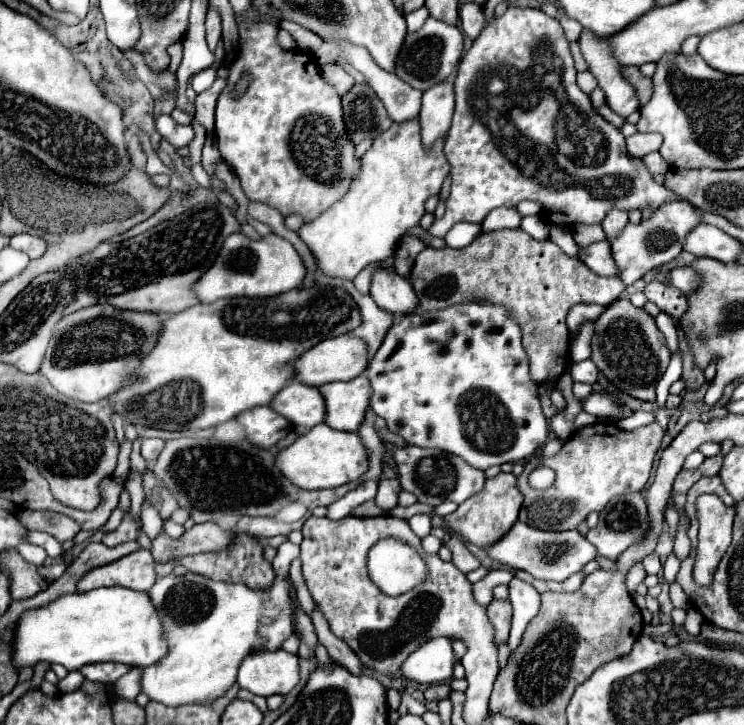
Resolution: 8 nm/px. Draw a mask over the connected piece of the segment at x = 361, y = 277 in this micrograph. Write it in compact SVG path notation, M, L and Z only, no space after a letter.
M392 256L390 260L384 260L384 262L378 262L378 264L370 264L370 266L366 266L366 268L362 270L362 274L358 274L358 276L354 278L354 286L356 286L356 290L362 292L362 294L368 294L372 272L374 272L376 268L382 268L382 266L384 266L384 268L392 268L392 262L394 262L394 256Z

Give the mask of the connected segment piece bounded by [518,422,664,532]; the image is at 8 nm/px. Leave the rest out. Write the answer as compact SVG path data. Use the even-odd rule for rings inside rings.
M596 422L580 428L566 440L558 454L526 462L524 472L518 476L518 488L524 494L520 522L540 530L572 530L584 522L590 512L600 512L614 496L642 490L662 436L664 430L656 422L632 432L620 430L614 422ZM536 466L546 466L556 472L556 480L548 490L536 490L528 484L528 476Z

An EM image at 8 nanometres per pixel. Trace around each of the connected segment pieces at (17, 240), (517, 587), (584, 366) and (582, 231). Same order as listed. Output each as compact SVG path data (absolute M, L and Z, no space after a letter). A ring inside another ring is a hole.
M18 234L18 236L12 236L10 238L10 246L16 248L16 250L22 250L30 256L30 260L34 258L40 258L46 250L46 242L38 236L32 236L32 234Z
M516 576L512 578L508 588L510 588L510 604L512 604L512 612L514 612L508 646L510 646L510 650L514 650L520 644L520 638L522 638L526 624L538 614L540 594L530 584L522 582Z
M584 360L584 362L576 362L572 366L572 372L570 372L572 380L574 382L584 382L584 384L594 384L598 380L598 370L594 366L592 360Z
M596 224L596 226L574 226L574 240L578 246L588 246L592 242L606 240L606 236L604 236L600 224Z

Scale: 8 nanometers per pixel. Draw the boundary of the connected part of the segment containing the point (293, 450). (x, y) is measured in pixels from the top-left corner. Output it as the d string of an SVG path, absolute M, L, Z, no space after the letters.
M318 424L310 432L298 436L288 448L276 450L274 466L302 490L324 490L342 486L364 474L368 468L368 454L356 432L338 432L326 424Z

